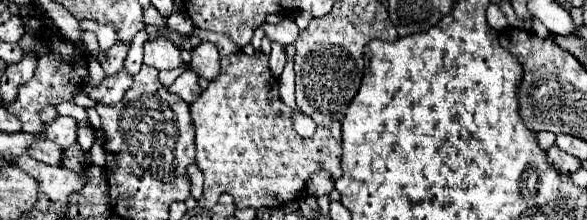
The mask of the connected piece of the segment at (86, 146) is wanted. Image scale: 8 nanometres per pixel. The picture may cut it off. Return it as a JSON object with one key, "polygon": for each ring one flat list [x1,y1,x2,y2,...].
{"polygon":[[77,123,77,145,81,147,81,151,89,151,91,145,95,141,95,133,91,129,89,123]]}

